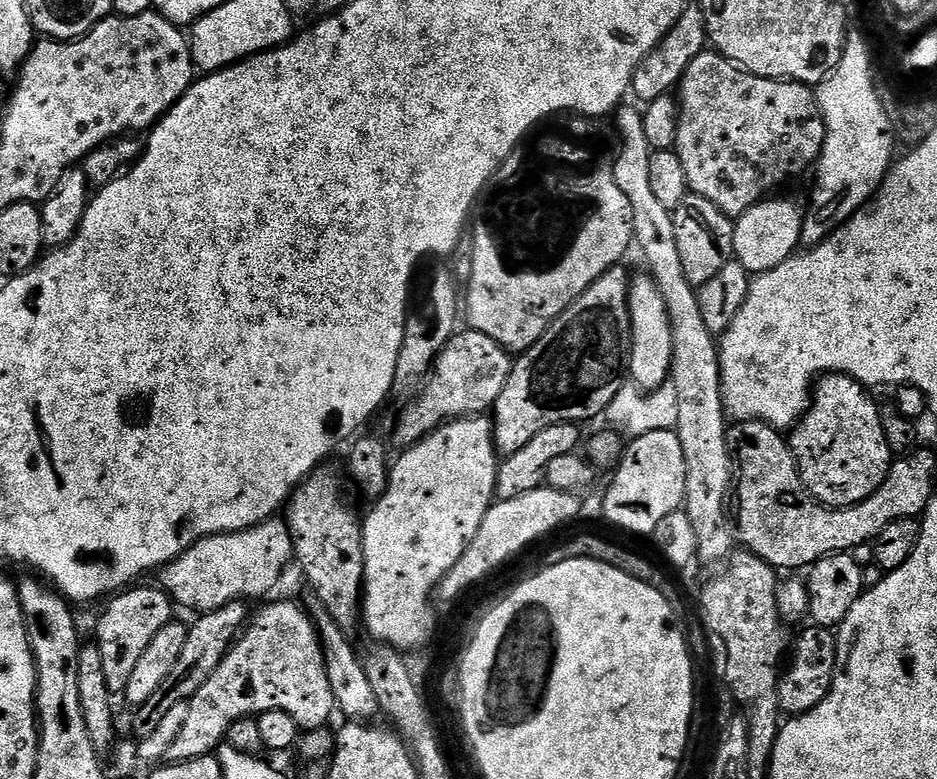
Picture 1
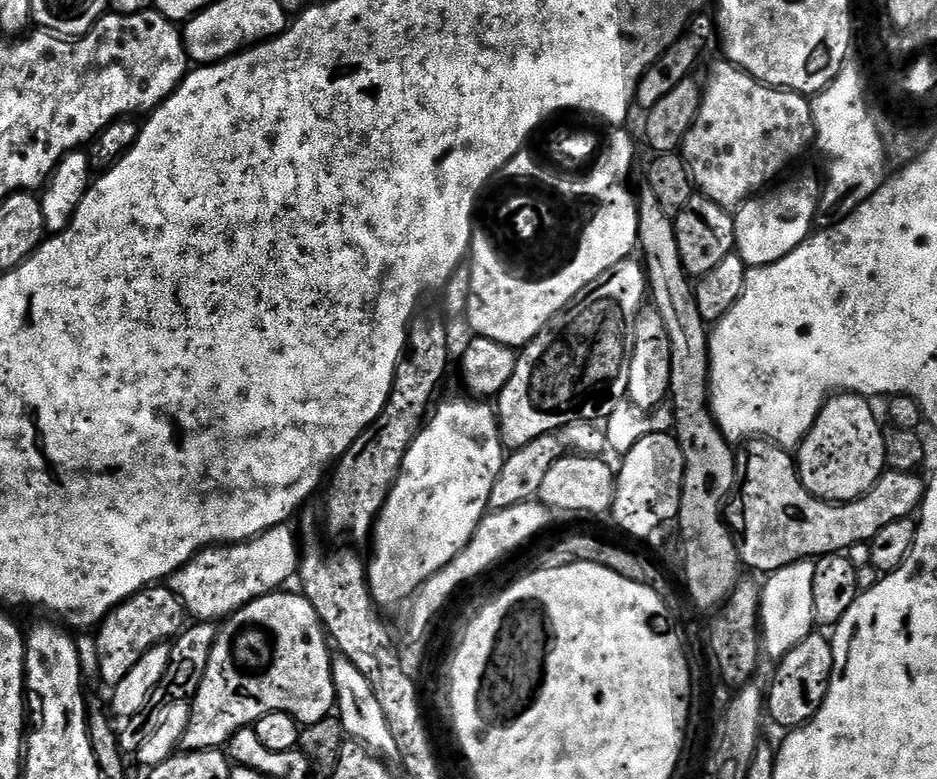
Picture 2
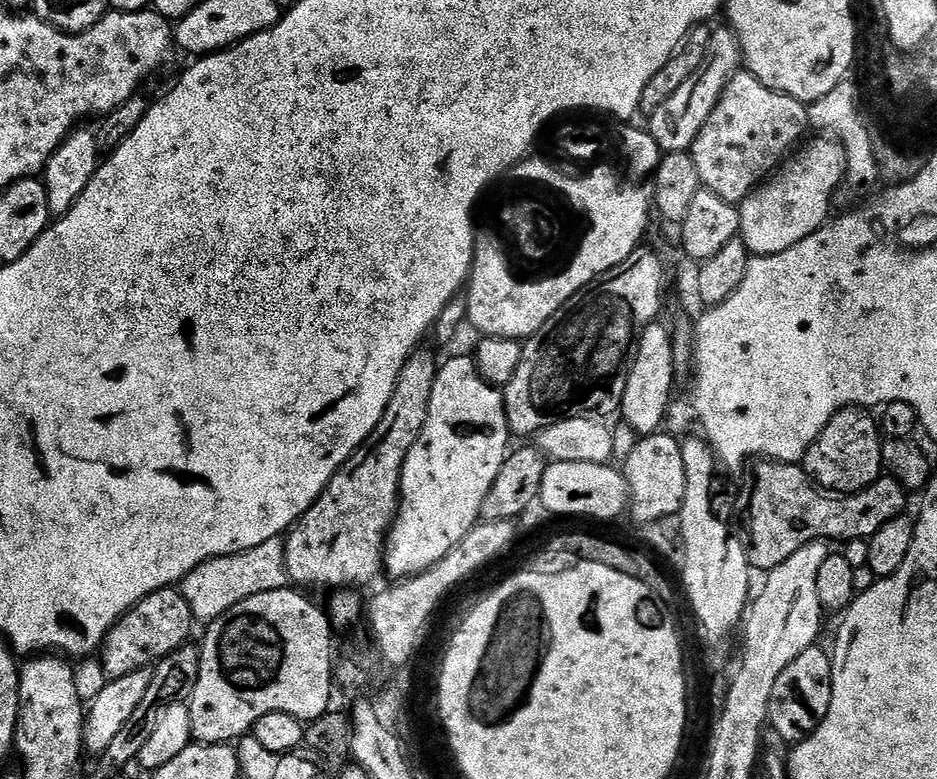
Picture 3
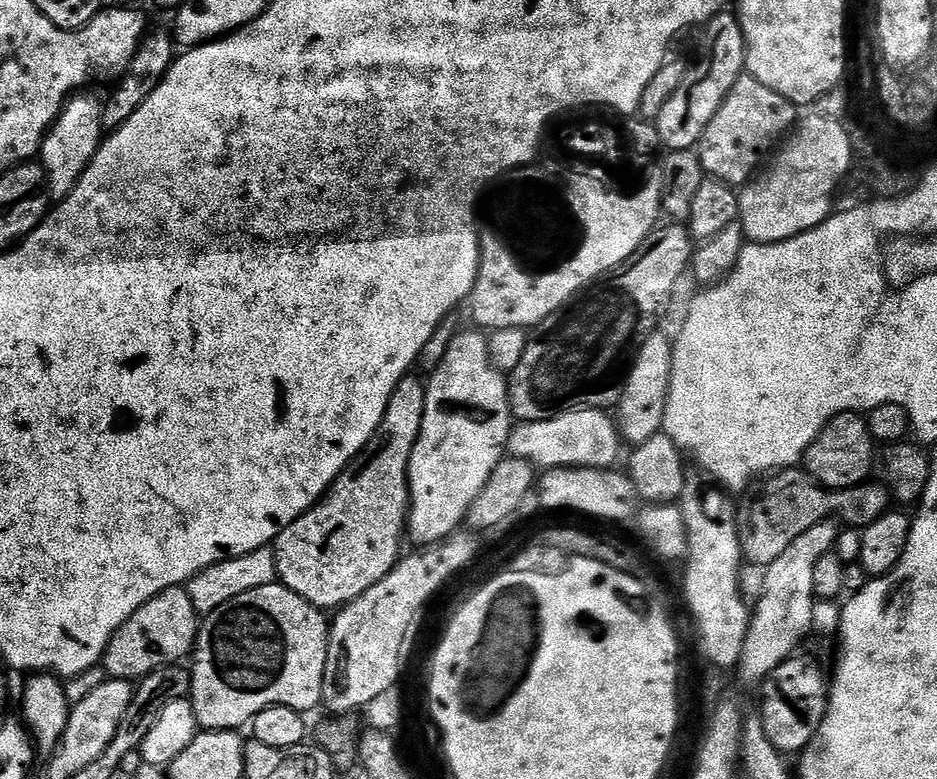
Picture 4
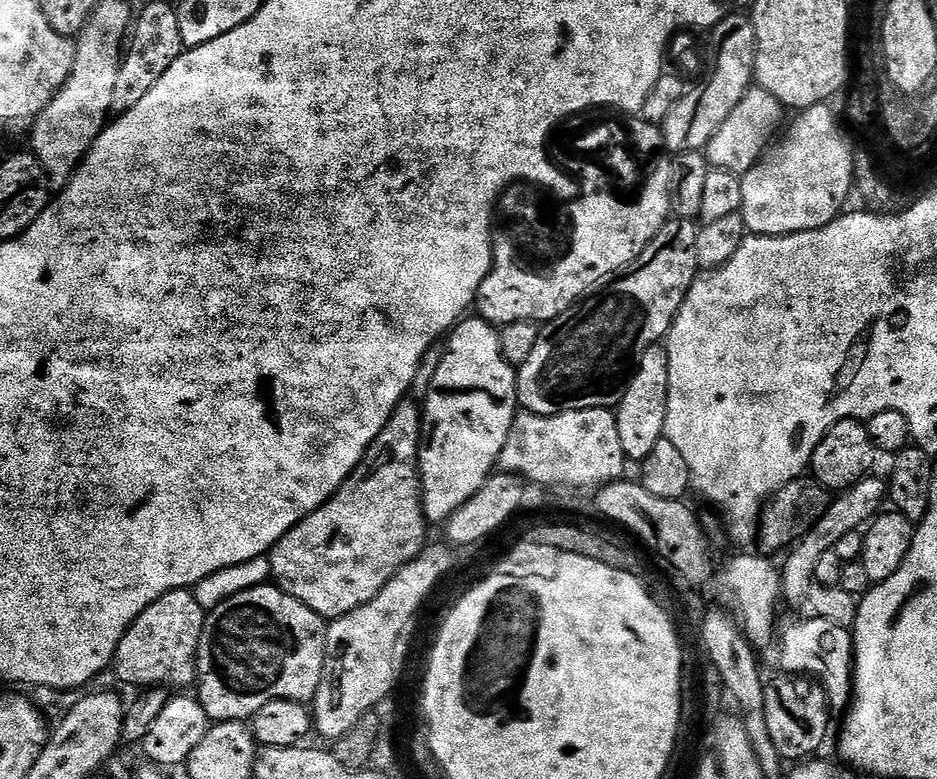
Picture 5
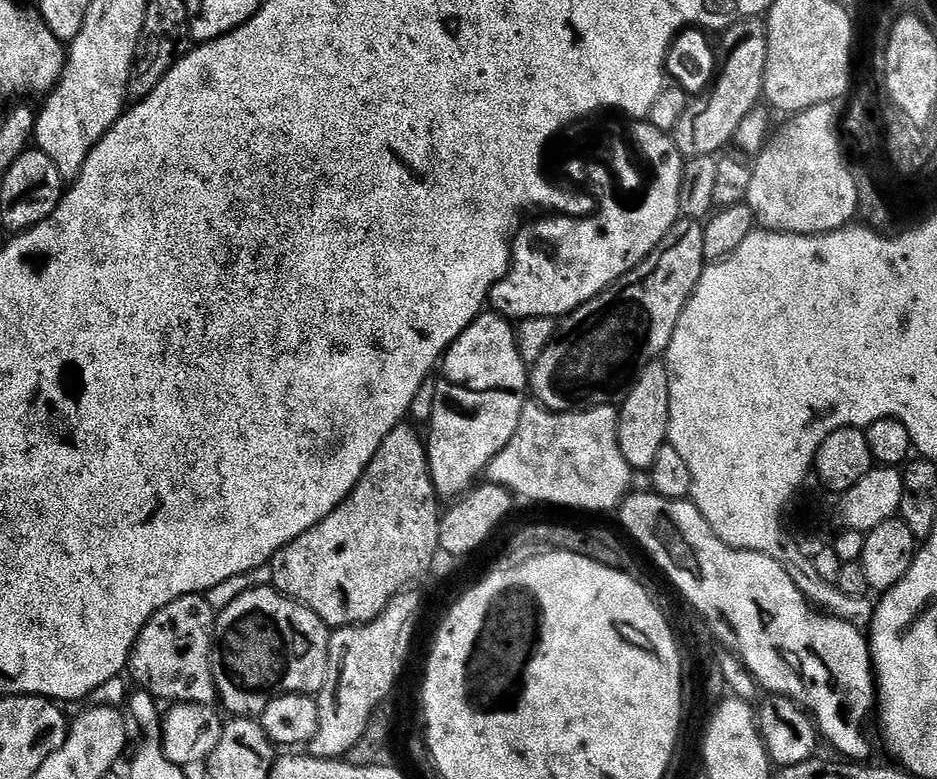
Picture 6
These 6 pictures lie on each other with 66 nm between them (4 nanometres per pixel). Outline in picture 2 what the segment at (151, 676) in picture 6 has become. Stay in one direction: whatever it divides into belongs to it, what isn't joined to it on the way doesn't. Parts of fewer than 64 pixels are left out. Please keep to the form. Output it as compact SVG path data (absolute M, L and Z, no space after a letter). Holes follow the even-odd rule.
M149 586L124 600L98 626L99 679L114 686L134 670L134 662L155 644L163 644L180 635L186 627L183 602L167 586Z

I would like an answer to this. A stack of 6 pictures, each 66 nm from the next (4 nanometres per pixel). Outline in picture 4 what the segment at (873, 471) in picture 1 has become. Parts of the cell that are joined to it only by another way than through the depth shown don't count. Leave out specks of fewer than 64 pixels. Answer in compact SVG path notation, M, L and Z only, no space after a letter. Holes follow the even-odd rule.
M863 415L835 416L807 450L807 475L829 490L857 487L871 477L868 475L872 472L872 447L872 431L868 429L867 419Z

